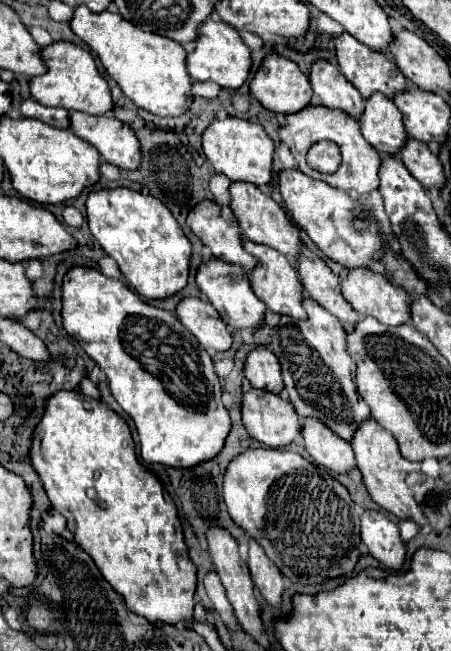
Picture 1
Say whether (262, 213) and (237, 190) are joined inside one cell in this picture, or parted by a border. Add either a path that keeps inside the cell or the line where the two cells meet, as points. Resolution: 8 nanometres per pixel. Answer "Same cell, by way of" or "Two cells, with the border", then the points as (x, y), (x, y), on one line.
Same cell, by way of (248, 214)

